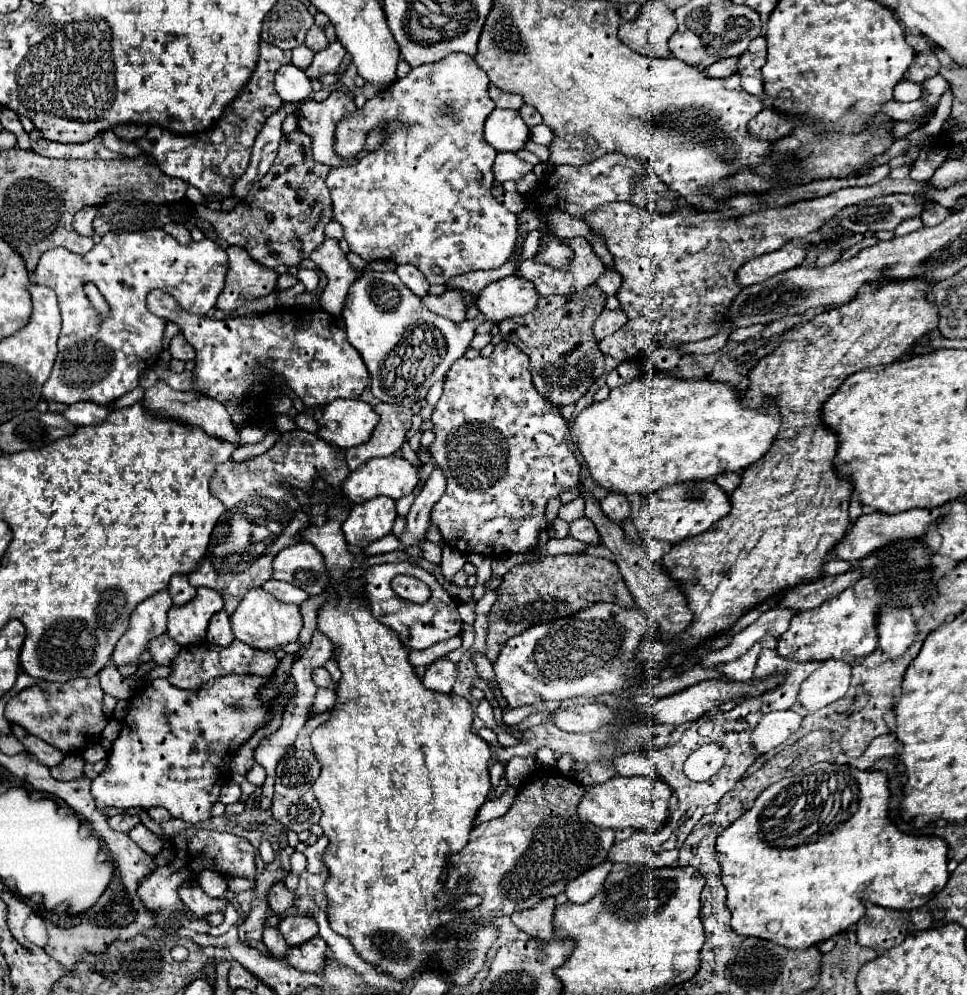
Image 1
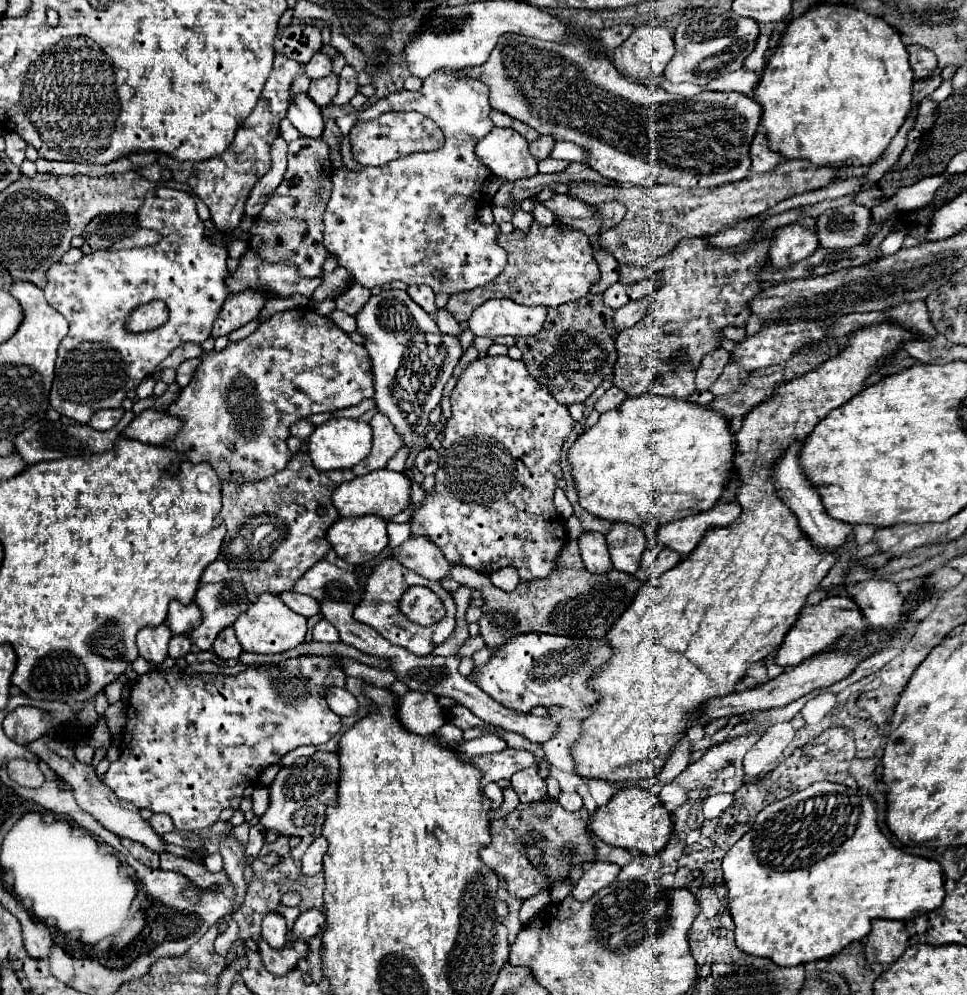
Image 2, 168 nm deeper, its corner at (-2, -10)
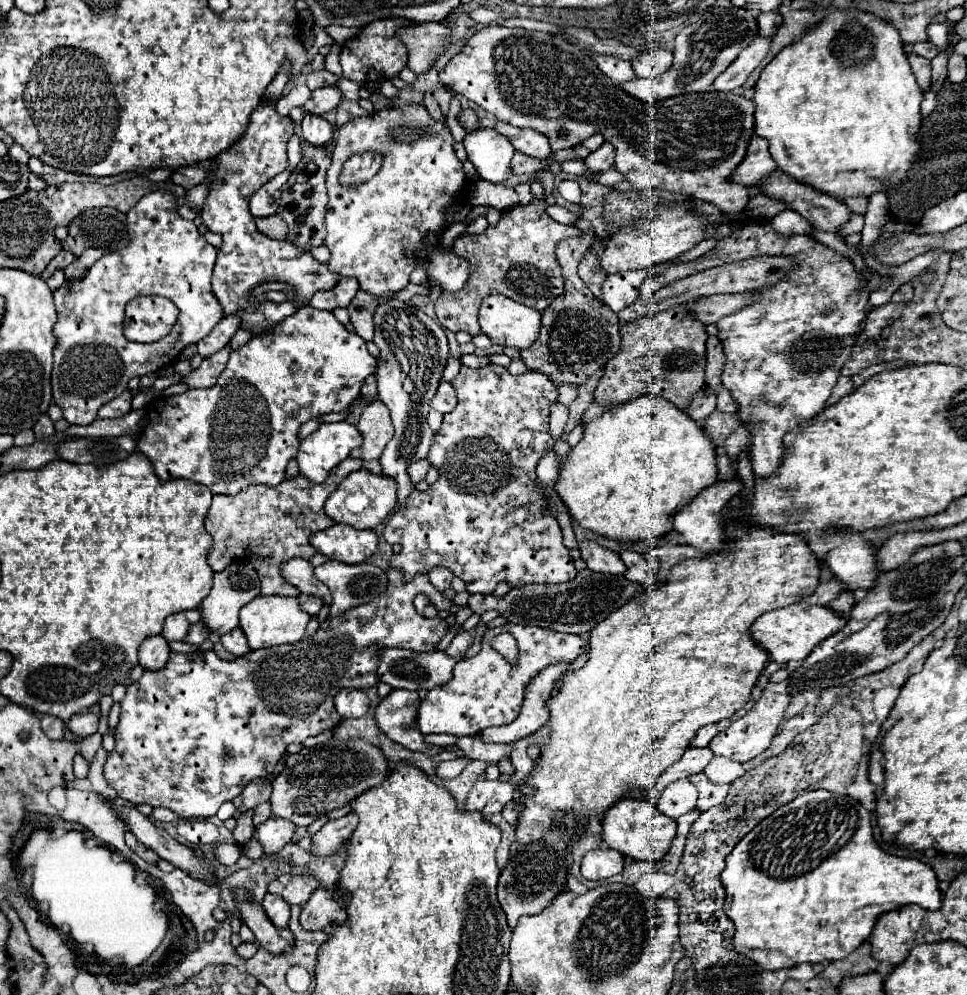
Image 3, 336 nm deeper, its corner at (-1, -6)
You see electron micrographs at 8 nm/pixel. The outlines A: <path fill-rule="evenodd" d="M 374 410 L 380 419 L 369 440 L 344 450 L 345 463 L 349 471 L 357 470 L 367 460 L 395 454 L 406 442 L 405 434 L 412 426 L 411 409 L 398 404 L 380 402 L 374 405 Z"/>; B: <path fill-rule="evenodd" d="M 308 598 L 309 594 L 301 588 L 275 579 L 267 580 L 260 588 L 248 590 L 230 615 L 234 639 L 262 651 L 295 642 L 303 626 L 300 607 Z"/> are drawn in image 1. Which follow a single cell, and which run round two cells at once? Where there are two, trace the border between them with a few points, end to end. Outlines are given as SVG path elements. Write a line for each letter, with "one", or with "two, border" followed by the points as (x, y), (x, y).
A: one
B: two, border (260, 587), (282, 602), (294, 603), (300, 606)

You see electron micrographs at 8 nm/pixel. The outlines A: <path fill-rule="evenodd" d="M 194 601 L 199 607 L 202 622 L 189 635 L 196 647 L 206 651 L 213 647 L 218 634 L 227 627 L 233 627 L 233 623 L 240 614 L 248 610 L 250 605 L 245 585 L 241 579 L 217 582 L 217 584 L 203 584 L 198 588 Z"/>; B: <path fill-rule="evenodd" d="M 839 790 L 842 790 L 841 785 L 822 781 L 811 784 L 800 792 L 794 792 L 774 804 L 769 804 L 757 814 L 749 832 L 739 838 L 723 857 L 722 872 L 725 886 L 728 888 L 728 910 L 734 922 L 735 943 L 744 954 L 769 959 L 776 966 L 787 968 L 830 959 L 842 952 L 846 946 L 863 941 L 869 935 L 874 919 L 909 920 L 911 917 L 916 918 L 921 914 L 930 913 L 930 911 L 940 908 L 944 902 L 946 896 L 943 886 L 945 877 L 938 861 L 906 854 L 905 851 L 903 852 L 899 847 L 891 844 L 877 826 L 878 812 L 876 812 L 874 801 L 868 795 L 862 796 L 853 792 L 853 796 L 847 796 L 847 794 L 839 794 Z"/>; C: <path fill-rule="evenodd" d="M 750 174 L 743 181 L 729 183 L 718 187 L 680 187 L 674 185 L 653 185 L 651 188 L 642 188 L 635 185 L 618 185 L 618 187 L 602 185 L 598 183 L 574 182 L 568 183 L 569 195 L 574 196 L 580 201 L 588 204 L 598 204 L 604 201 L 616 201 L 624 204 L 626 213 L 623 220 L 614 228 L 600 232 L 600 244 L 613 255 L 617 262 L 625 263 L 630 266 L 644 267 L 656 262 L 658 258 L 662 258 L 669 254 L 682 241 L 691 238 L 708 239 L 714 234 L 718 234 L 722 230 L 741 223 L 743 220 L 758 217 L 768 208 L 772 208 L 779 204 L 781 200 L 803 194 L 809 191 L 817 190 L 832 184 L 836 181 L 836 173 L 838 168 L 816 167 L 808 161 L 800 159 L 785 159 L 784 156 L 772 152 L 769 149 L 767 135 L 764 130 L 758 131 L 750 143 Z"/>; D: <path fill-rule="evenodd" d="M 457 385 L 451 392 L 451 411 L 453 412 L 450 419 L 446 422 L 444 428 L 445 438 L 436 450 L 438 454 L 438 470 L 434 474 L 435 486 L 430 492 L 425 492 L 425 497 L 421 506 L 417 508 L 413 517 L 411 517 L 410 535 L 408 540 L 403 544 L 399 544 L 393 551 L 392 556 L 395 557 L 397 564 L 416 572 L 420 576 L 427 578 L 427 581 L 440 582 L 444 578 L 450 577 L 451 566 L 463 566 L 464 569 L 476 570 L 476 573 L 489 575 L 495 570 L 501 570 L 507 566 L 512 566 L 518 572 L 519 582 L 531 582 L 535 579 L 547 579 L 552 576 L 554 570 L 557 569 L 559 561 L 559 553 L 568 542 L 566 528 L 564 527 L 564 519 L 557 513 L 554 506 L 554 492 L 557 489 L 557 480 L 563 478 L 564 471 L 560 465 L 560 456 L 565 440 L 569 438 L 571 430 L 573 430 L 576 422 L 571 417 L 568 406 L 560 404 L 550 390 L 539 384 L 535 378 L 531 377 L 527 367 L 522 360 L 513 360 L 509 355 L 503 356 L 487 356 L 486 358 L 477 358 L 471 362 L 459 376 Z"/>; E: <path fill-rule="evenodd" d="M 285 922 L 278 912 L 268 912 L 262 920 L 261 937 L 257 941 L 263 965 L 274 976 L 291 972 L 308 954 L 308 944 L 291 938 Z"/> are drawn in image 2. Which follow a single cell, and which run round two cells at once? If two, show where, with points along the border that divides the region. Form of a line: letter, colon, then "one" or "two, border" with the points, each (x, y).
A: one
B: one
C: two, border (785, 160), (762, 173), (750, 171)
D: two, border (411, 537), (424, 536), (432, 541), (451, 565)
E: two, border (289, 936), (279, 948), (272, 946), (261, 937)

